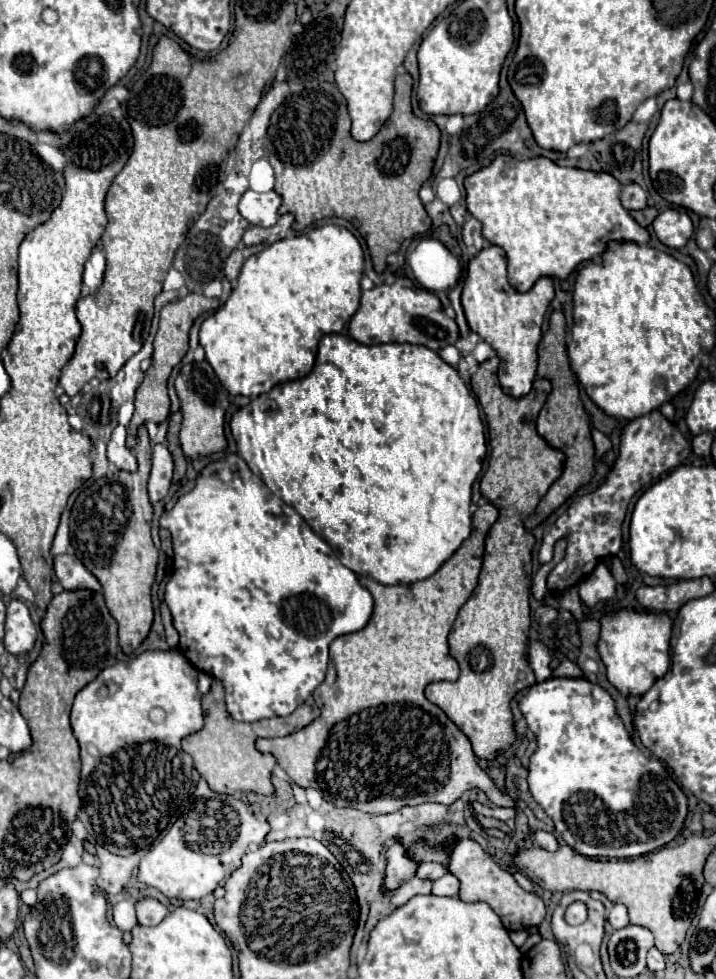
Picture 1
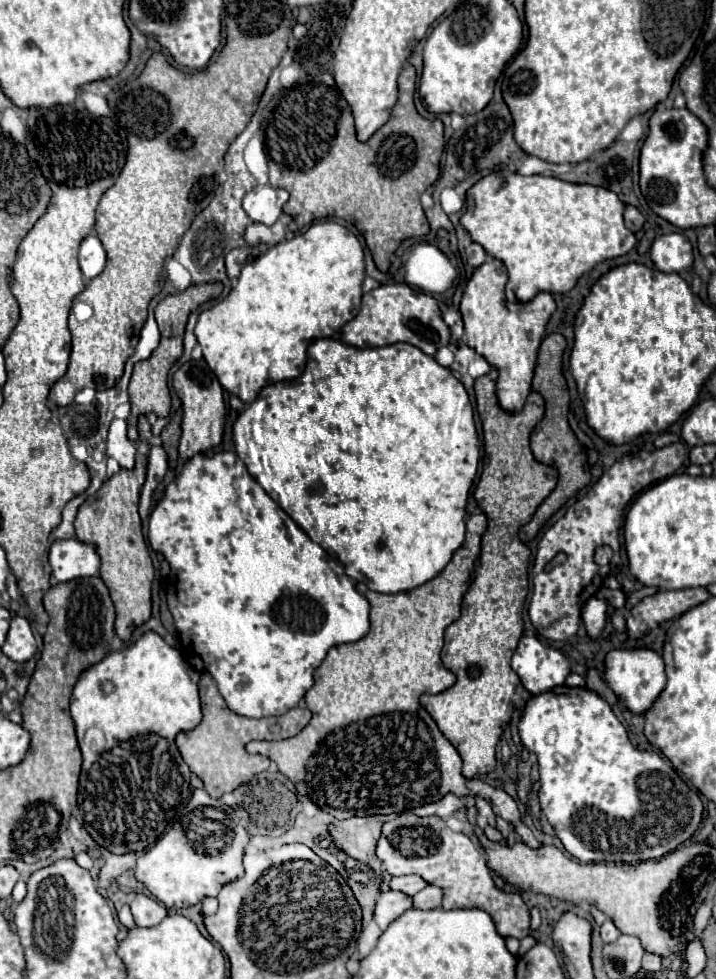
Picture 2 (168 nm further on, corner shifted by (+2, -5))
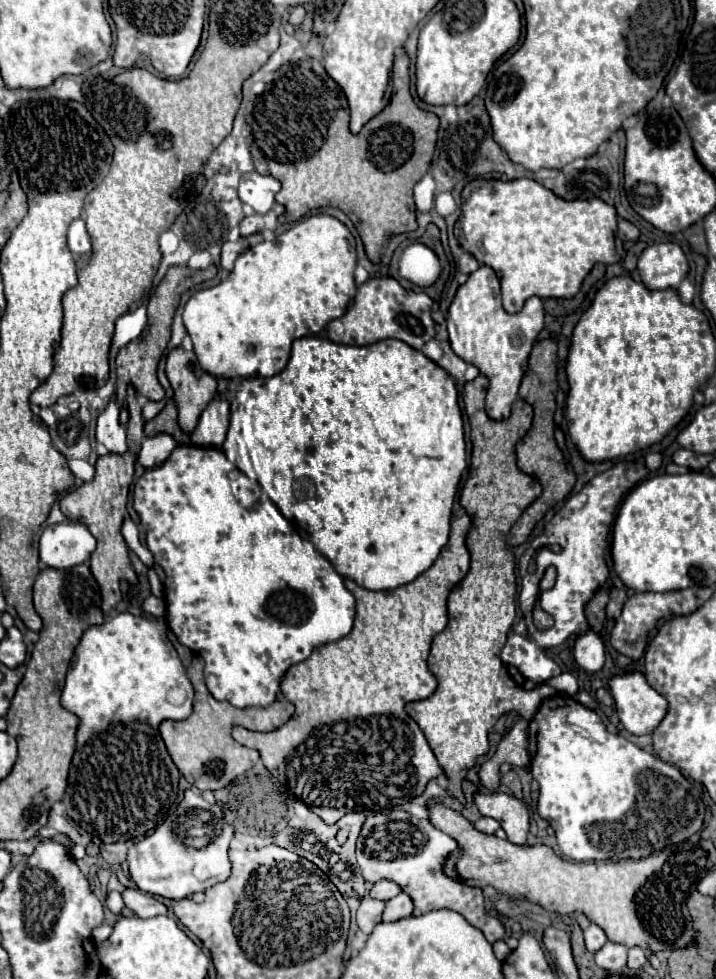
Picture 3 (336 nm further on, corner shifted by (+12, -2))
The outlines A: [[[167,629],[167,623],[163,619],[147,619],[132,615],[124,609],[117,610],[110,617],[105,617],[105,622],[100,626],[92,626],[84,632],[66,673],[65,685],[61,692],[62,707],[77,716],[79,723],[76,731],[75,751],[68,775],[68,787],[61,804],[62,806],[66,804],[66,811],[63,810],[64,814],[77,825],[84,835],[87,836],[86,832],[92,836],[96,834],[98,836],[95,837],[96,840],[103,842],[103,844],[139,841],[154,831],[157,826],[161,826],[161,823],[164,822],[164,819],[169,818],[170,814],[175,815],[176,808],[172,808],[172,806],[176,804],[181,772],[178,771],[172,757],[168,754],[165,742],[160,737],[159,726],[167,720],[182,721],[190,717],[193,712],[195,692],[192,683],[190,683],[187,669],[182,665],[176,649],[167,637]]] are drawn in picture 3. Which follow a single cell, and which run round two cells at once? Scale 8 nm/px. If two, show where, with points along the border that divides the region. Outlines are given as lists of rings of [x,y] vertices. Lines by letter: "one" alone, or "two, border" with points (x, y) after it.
A: one

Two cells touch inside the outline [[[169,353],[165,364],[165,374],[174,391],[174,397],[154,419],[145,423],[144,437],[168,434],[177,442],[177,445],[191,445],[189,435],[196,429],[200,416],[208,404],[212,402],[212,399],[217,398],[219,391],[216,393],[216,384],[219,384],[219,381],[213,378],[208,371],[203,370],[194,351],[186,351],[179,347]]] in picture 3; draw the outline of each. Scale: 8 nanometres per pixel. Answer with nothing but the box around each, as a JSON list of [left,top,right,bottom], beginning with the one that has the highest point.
[[165,347,219,435],[143,400,191,445]]

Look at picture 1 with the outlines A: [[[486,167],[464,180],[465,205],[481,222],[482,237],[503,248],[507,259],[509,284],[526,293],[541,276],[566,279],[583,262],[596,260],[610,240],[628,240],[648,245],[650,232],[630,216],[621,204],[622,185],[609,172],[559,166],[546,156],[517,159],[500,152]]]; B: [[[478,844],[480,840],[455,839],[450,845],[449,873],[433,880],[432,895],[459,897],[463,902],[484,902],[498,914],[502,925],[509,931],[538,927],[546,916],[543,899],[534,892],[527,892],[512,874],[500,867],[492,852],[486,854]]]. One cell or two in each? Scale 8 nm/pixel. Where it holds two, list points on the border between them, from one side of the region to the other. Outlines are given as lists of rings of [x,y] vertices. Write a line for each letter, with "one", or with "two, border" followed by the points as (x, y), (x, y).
A: one
B: two, border (449, 873), (459, 881), (459, 896)

